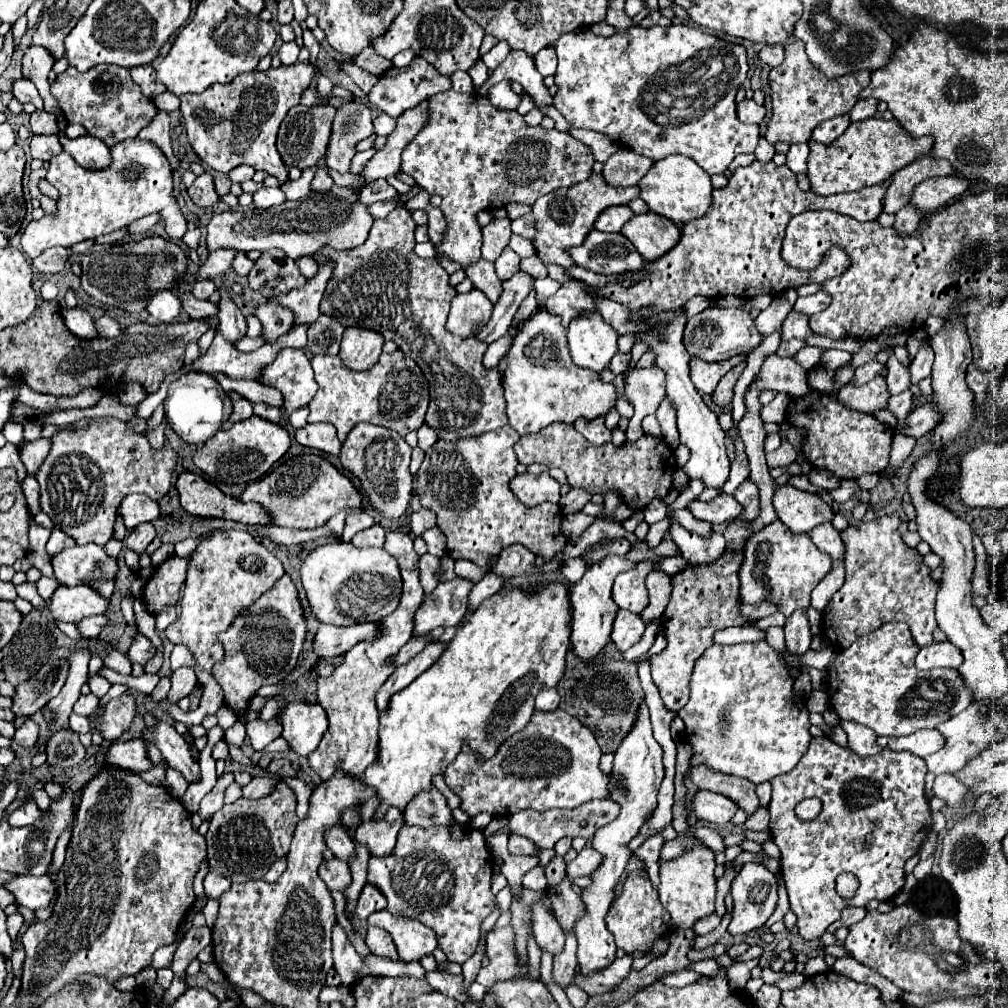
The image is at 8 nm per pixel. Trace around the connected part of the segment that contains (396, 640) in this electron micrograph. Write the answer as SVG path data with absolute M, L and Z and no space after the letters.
M391 531L387 533L385 551L399 561L399 569L403 575L403 595L399 607L379 621L383 623L383 627L387 627L387 635L383 635L383 639L377 639L377 643L355 645L351 651L347 651L343 663L335 669L331 677L319 677L317 681L317 703L327 713L329 729L323 735L319 747L307 759L311 769L321 779L329 779L335 773L339 761L347 773L361 779L363 771L367 769L367 763L375 761L375 745L379 741L379 709L375 705L375 695L379 687L387 681L387 677L393 673L393 667L387 667L385 661L411 639L415 627L413 619L423 603L423 587L419 581L419 555L413 549L413 539L405 531Z

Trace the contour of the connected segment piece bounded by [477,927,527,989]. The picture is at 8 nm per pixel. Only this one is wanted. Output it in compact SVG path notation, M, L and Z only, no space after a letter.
M503 927L487 935L489 963L481 967L477 983L489 989L497 981L507 981L515 977L515 971L519 971L517 967L527 967L527 959L515 959L515 951L511 951L511 939L513 939L511 927Z

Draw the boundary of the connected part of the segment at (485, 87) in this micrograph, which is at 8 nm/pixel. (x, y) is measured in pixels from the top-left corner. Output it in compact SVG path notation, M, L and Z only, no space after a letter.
M513 49L507 59L489 75L489 79L477 89L477 95L487 97L491 87L497 85L503 79L513 79L519 81L523 85L523 91L529 93L533 97L535 103L543 103L543 105L551 105L553 99L549 95L549 91L543 87L543 77L539 75L535 61L529 53Z

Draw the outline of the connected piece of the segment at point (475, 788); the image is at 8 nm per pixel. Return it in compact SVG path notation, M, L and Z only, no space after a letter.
M555 709L551 713L535 711L531 723L523 731L519 731L519 735L507 739L489 763L481 763L481 765L475 763L473 751L469 747L463 747L455 763L447 767L445 783L451 787L453 793L461 797L461 807L471 817L475 817L479 811L481 813L487 811L495 817L507 817L507 813L517 813L523 809L535 809L535 811L549 811L555 807L571 809L593 799L607 799L611 795L609 783L613 779L613 773L603 773L599 769L599 759L601 759L601 749L595 741L595 735L575 717L571 717L561 709Z

